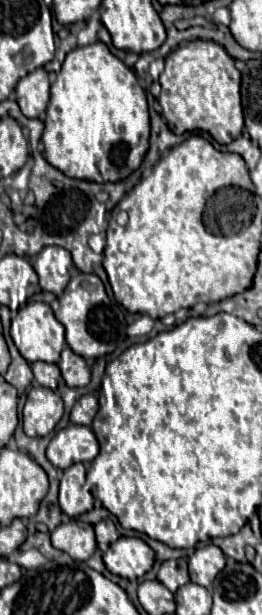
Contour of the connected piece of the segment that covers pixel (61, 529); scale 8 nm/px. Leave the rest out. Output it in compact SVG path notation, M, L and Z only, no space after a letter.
M70 521L66 525L58 525L52 531L52 545L64 553L68 553L76 561L86 561L96 551L94 529L82 521Z

